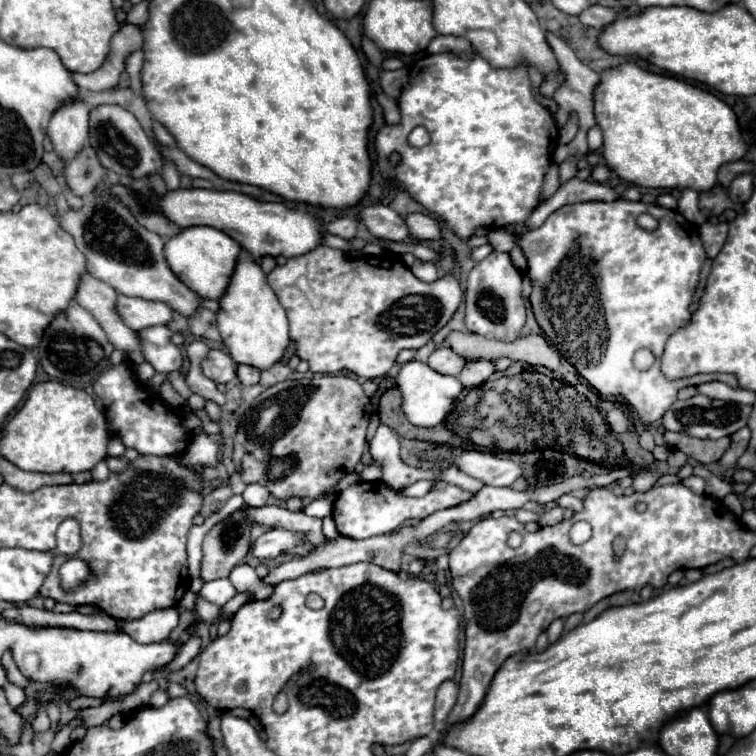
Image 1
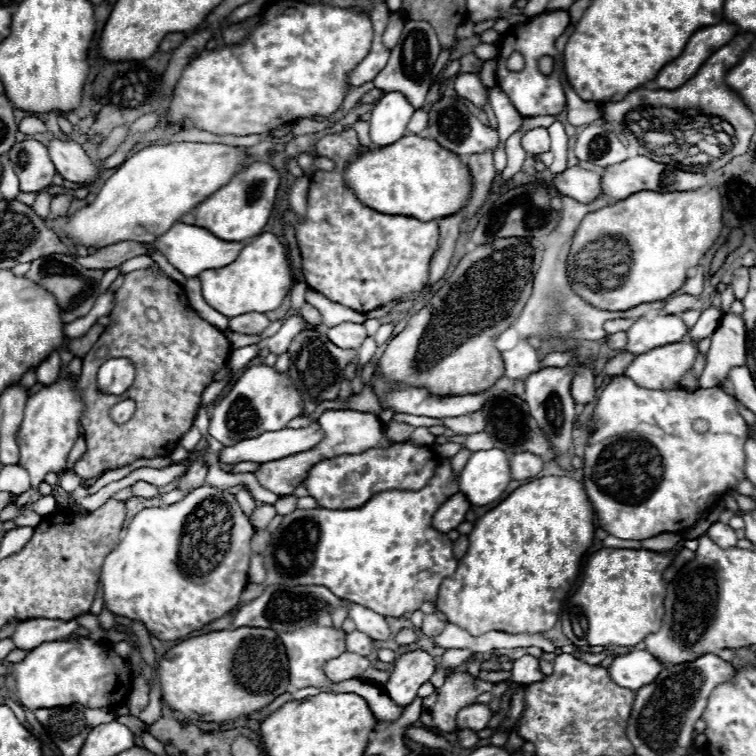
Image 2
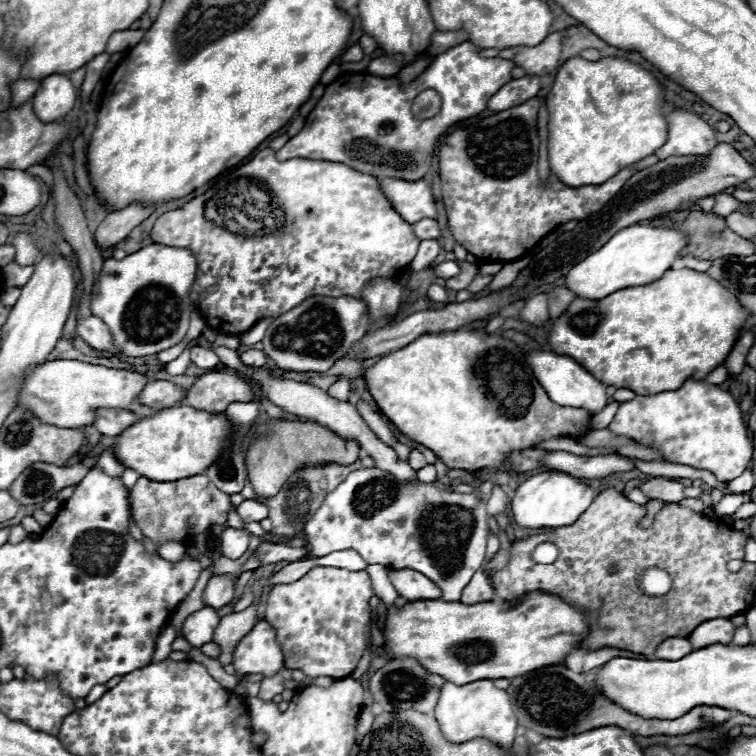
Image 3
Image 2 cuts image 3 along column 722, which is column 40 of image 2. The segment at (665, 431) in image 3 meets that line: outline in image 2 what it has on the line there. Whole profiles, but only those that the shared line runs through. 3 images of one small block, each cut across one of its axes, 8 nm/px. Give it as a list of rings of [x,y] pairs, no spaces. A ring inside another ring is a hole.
[[[70,378],[56,380],[50,386],[44,386],[36,394],[28,396],[28,402],[24,406],[24,420],[20,424],[20,430],[16,434],[18,448],[20,448],[20,466],[28,470],[32,486],[38,486],[44,482],[44,476],[48,472],[62,474],[66,470],[68,454],[74,446],[74,440],[80,432],[80,414],[82,414],[82,398],[74,390],[74,382]]]

